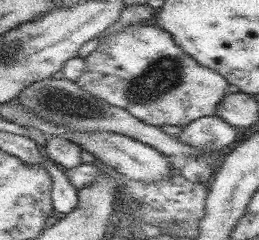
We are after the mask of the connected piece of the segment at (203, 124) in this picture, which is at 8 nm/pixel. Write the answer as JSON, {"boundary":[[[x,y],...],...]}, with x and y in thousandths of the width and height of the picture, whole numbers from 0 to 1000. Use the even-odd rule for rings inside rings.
{"boundary":[[[842,475],[745,500],[703,529],[703,550],[680,571],[734,608],[803,621],[788,642],[811,642],[811,629],[876,629],[923,588],[915,533],[880,517]]]}

